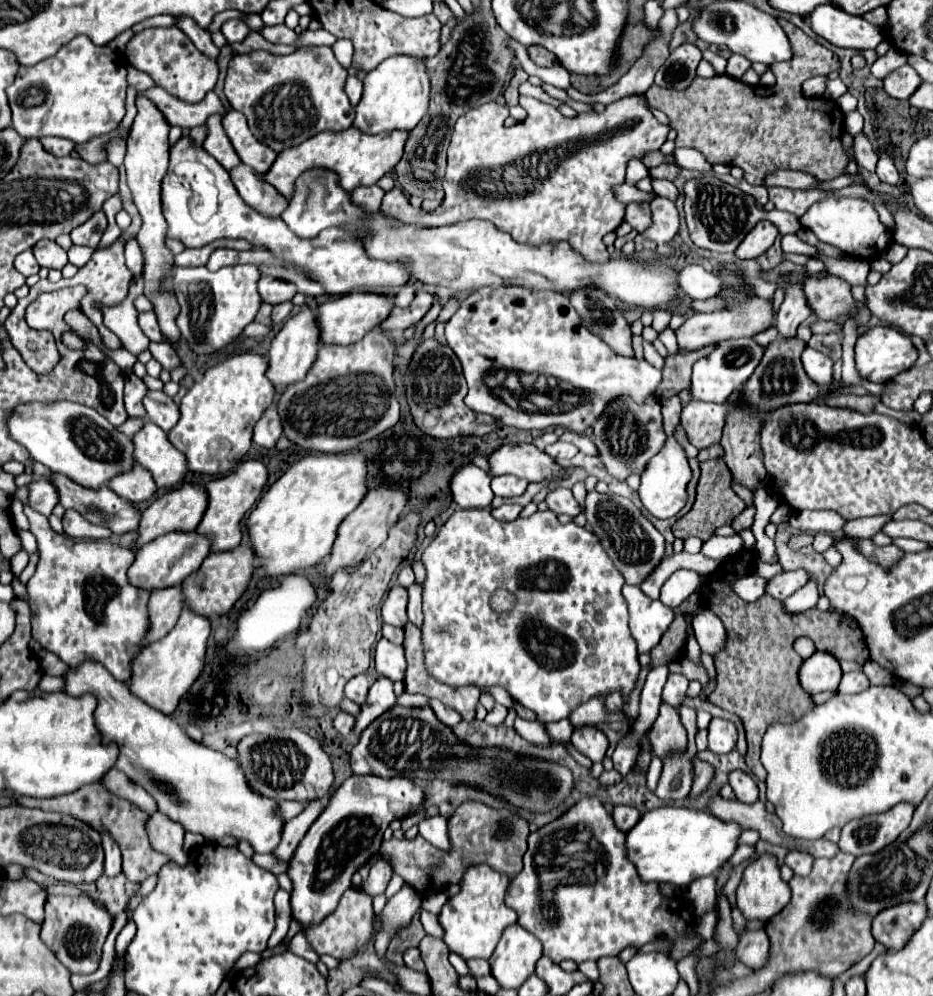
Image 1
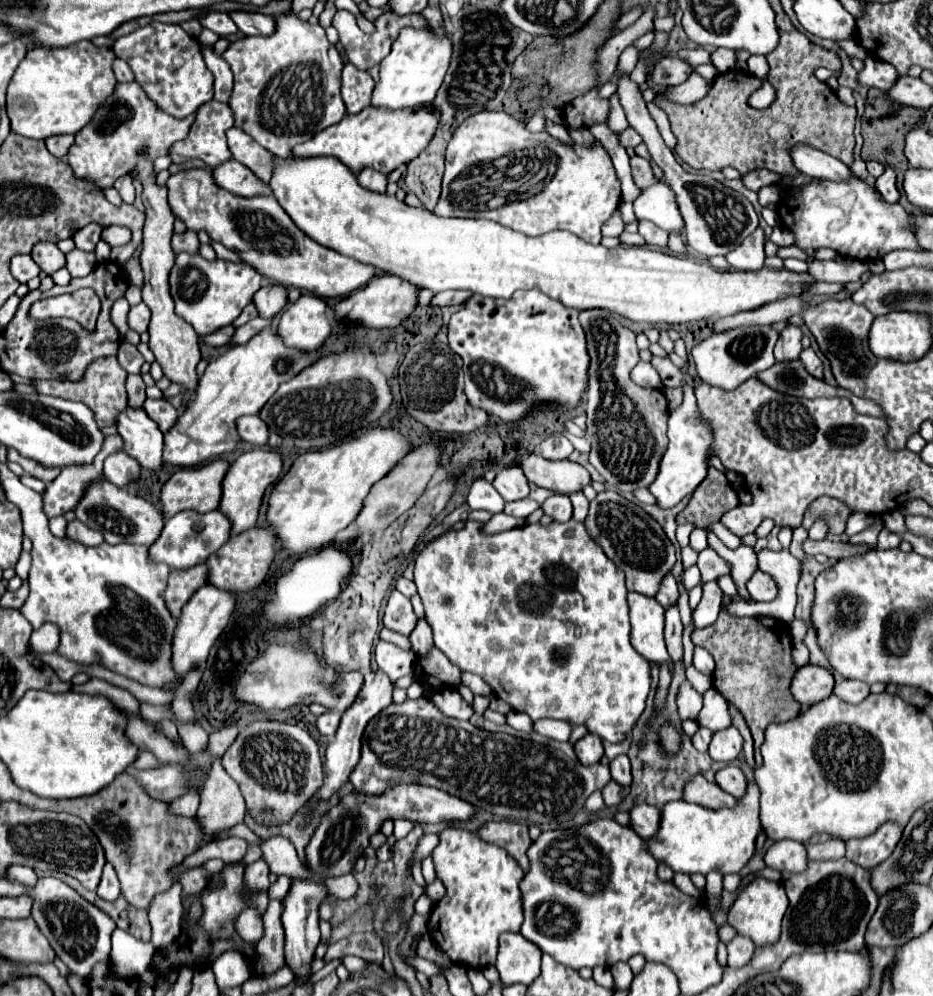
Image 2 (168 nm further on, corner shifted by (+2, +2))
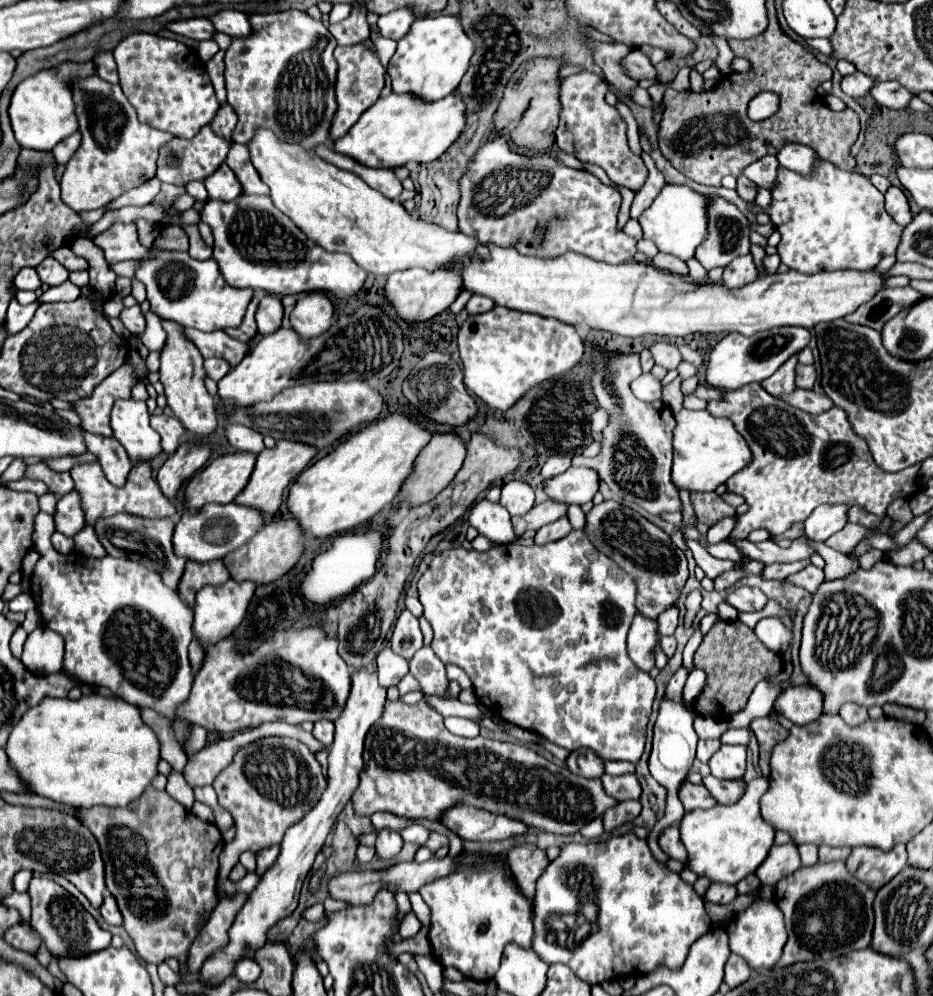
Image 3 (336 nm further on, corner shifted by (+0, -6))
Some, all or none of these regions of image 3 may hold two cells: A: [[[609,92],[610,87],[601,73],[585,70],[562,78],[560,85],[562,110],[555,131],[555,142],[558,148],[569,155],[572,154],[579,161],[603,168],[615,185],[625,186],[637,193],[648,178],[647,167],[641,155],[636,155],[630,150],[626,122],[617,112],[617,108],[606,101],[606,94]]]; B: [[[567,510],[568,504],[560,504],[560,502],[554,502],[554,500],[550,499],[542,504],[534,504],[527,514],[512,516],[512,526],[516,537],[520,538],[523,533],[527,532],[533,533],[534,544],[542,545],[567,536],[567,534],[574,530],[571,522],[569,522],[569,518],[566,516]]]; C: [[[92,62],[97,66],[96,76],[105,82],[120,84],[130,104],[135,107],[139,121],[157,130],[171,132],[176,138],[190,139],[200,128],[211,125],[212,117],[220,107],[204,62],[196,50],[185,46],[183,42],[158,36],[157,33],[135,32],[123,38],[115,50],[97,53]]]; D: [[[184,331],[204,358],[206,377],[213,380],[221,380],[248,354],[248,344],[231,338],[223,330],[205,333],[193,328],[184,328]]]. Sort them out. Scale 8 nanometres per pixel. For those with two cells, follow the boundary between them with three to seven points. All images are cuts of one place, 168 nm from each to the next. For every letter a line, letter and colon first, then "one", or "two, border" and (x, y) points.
A: one
B: two, border (565, 516), (561, 515), (532, 532)
C: two, border (112, 51), (116, 67), (119, 83)
D: two, border (204, 359), (212, 356), (222, 357), (231, 367)

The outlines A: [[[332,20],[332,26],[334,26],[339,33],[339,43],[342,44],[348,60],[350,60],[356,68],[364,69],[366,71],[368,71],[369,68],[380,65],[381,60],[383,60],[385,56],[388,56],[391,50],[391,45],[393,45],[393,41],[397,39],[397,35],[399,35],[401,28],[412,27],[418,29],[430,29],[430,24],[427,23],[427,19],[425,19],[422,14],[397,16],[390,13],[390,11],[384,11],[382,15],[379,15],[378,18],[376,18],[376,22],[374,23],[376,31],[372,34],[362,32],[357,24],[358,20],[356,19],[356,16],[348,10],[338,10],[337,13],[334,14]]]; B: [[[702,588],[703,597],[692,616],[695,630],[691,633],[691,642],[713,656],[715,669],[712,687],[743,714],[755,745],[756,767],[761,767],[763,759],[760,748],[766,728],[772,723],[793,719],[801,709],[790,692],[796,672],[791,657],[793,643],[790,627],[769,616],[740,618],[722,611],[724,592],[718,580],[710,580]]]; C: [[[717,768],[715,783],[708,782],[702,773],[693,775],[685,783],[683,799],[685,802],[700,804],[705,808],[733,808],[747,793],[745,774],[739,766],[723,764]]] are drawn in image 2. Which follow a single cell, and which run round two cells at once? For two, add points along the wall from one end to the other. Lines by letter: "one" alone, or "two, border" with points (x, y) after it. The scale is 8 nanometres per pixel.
A: one
B: two, border (721, 610), (716, 619), (708, 626), (695, 629)
C: two, border (715, 782), (726, 791), (738, 800)

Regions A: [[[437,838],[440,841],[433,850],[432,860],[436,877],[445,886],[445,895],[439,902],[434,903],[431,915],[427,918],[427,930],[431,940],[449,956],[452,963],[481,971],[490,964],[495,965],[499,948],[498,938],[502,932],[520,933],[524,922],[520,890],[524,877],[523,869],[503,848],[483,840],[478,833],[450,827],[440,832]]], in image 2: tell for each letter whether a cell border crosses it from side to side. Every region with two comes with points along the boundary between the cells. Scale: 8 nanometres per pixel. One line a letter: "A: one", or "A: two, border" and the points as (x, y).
A: one

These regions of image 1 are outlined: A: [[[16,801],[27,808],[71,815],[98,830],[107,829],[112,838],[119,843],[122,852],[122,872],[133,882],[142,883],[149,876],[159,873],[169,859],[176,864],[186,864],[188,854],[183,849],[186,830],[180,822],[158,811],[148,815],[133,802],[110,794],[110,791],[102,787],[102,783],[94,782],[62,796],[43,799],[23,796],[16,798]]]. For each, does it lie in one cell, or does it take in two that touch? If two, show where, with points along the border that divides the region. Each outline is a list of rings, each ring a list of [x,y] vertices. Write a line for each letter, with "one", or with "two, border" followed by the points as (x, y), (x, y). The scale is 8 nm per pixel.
A: two, border (148, 815), (145, 820), (144, 830), (149, 844), (157, 852), (169, 858)

